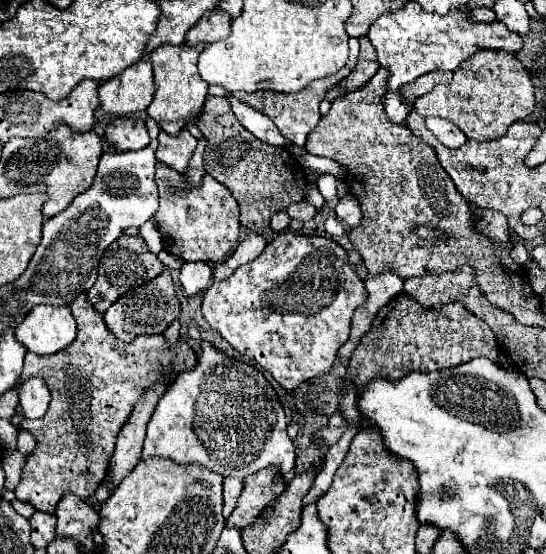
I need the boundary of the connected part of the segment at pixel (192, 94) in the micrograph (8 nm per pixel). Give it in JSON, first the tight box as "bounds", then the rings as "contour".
{"bounds":[148,44,208,136],"contour":[[[162,44],[150,54],[150,62],[154,66],[154,82],[156,82],[156,94],[152,104],[148,106],[148,116],[152,116],[160,128],[172,136],[176,136],[188,120],[194,120],[204,106],[204,100],[208,96],[208,82],[204,82],[198,74],[196,62],[200,52],[206,44],[198,46],[174,46],[174,44]]]}

